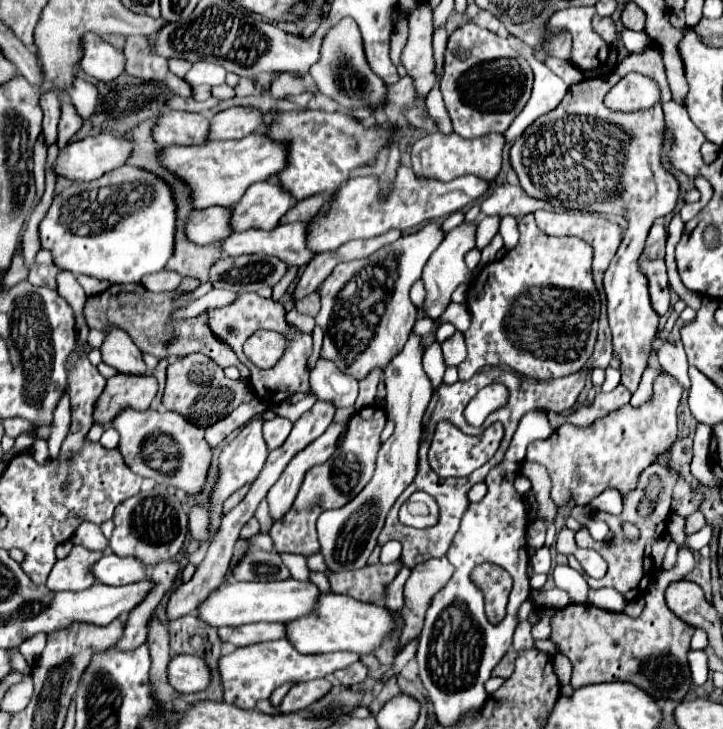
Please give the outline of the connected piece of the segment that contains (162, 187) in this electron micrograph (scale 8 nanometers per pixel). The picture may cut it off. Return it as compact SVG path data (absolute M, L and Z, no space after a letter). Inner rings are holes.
M124 164L104 174L100 180L76 182L60 190L46 218L40 222L42 248L52 250L56 266L68 272L108 280L110 284L140 282L142 276L164 270L170 256L174 256L174 234L176 234L176 200L172 188L154 172L130 164Z

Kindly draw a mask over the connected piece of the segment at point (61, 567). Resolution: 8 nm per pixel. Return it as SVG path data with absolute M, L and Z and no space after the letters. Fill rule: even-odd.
M74 546L66 558L54 564L46 588L50 588L52 592L64 592L64 590L78 592L90 588L96 582L90 576L90 564L96 564L100 556L102 552L92 552L82 546Z

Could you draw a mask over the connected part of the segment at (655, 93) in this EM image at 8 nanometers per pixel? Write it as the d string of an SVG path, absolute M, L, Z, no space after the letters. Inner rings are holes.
M638 72L626 74L618 84L614 84L604 104L612 112L638 112L638 110L650 110L660 102L660 88L650 80L648 76L642 76Z

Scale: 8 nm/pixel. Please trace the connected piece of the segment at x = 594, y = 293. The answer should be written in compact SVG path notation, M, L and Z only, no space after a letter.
M532 214L518 220L520 242L502 260L490 262L482 268L476 282L468 290L468 308L472 316L470 328L464 332L468 356L458 364L458 378L470 380L474 372L484 366L508 366L528 378L562 378L578 372L592 354L598 318L600 294L592 280L592 246L576 236L548 236L544 234Z

